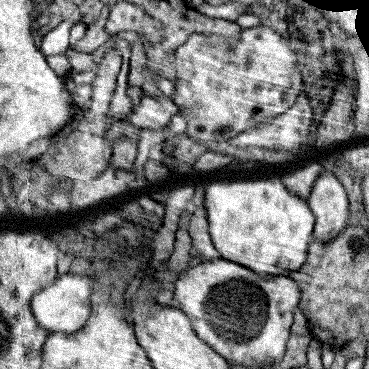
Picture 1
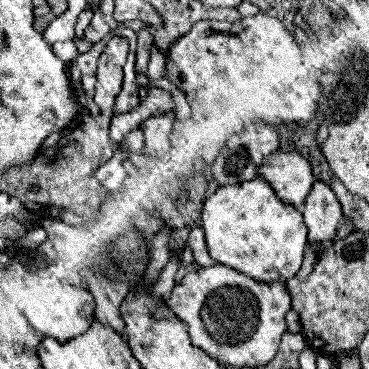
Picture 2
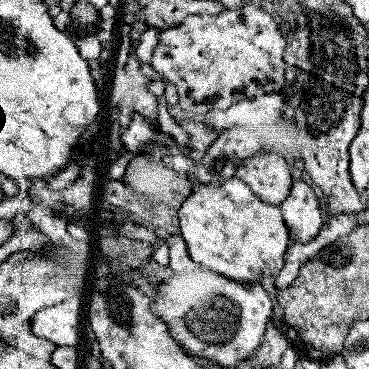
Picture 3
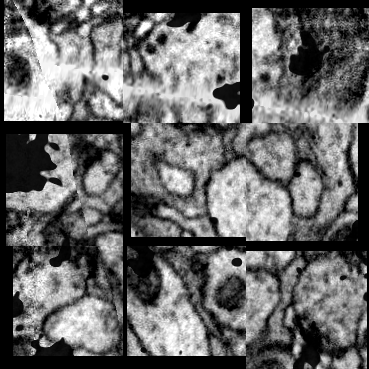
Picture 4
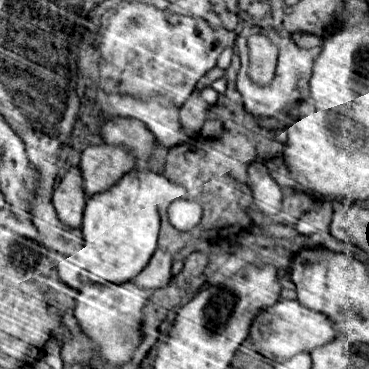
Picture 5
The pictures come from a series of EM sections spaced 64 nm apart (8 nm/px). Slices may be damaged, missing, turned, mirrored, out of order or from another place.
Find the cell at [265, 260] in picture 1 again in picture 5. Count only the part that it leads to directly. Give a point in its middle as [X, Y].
[109, 237]

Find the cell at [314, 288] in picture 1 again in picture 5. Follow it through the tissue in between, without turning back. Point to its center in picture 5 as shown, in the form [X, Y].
[11, 262]

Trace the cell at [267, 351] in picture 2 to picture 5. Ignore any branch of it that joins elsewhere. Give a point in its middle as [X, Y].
[112, 314]

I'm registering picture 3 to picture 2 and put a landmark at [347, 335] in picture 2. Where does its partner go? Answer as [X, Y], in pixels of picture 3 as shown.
[328, 339]

